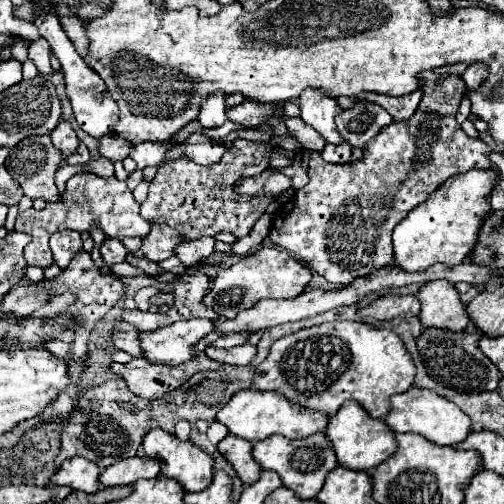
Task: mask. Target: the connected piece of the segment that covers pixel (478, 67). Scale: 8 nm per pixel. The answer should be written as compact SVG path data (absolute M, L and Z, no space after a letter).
M475 62L465 70L463 80L465 82L483 82L487 78L487 74L489 74L489 68L483 62Z

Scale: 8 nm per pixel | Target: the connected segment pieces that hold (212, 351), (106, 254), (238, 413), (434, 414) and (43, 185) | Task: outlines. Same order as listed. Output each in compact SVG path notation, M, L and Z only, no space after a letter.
M243 344L243 346L235 346L235 348L231 348L231 350L221 350L221 348L213 348L213 346L209 346L205 354L207 354L209 358L221 362L221 364L225 362L225 364L231 364L231 366L247 366L247 364L253 362L255 352L257 352L255 346L251 346L251 344Z
M107 238L101 246L101 256L103 256L103 262L107 266L113 266L113 264L119 264L119 262L125 262L125 256L127 256L127 250L125 246L119 242L119 240L111 240Z
M239 390L231 400L217 412L217 420L229 428L231 434L245 438L249 442L265 440L271 434L281 434L287 438L305 438L327 428L329 418L323 412L313 412L303 406L295 406L281 392L275 390Z
M413 386L403 394L391 396L391 406L393 408L385 418L385 422L393 432L415 432L439 446L455 446L469 436L471 430L469 416L459 406L455 406L453 402L449 402L447 398L439 396L433 390Z
M27 136L25 140L21 140L19 144L15 144L9 150L9 158L5 160L5 168L11 172L13 178L17 178L25 196L29 196L31 200L43 198L45 202L57 202L61 196L55 186L55 172L57 172L61 160L63 160L61 152L51 144L49 136Z

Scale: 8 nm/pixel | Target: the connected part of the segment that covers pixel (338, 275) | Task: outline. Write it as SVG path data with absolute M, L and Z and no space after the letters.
M421 72L419 90L423 92L421 104L415 110L413 118L399 124L393 122L367 148L363 150L363 158L347 168L339 164L329 164L321 158L319 152L311 152L309 158L309 184L297 190L295 198L285 202L273 216L273 226L269 238L273 244L291 252L295 260L309 264L313 272L323 276L327 282L335 286L347 286L355 278L369 274L371 270L383 268L393 262L393 246L391 234L393 228L419 204L423 204L431 192L435 192L447 178L455 174L469 172L473 168L495 168L489 162L489 146L479 138L469 138L455 120L461 98L465 96L465 82L457 76L439 76L435 72Z

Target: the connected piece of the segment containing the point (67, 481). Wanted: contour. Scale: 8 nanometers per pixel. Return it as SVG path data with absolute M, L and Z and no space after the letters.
M75 456L61 464L61 468L51 478L53 486L69 486L73 490L81 490L93 494L99 490L99 468L87 458Z

